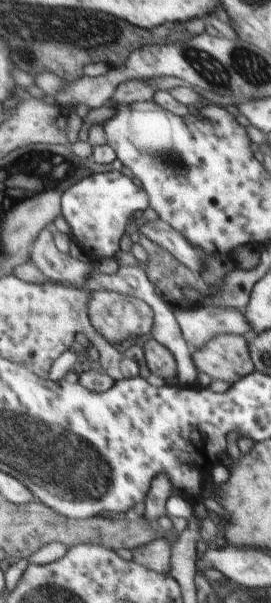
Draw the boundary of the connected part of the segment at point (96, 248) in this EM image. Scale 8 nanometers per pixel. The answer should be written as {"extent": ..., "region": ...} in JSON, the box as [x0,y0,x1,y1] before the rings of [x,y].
{"extent":[64,166,149,259],"region":[[[115,166],[112,171],[90,175],[67,190],[64,210],[74,235],[74,241],[81,244],[84,254],[92,259],[114,258],[120,250],[120,238],[129,232],[129,227],[149,207],[144,188]]]}

